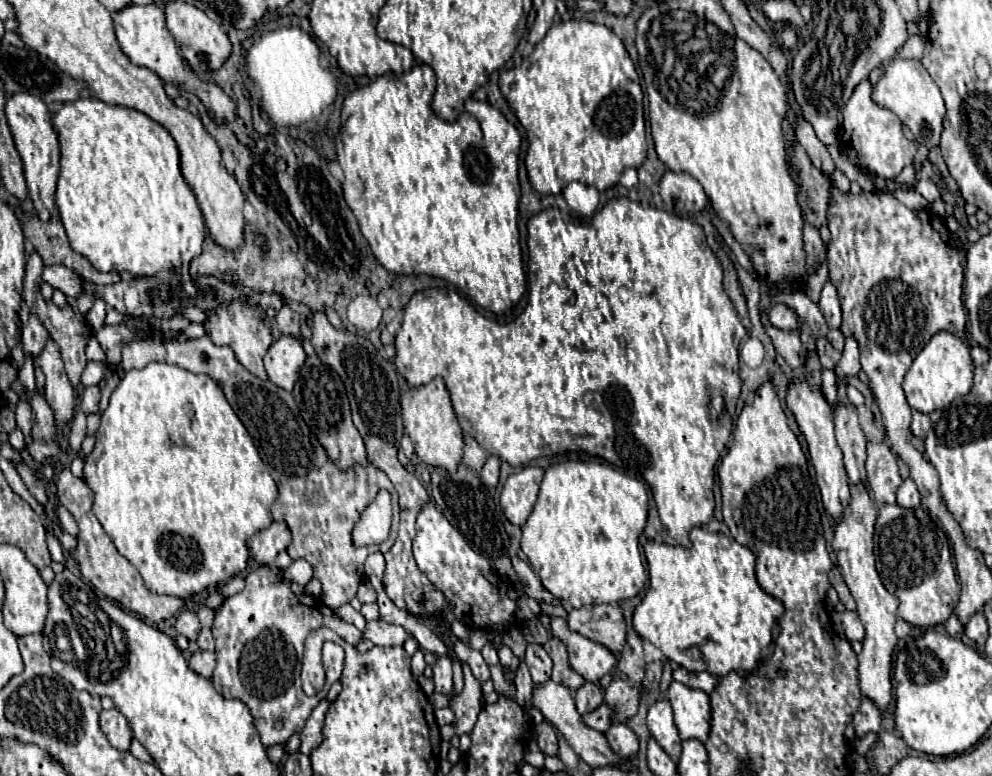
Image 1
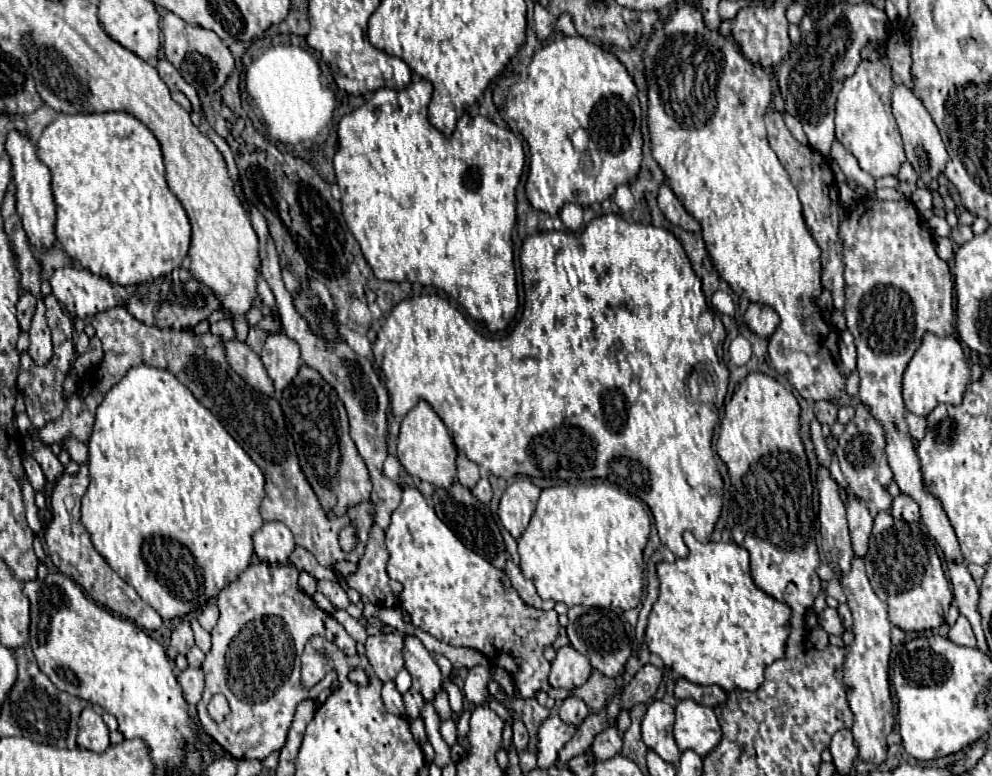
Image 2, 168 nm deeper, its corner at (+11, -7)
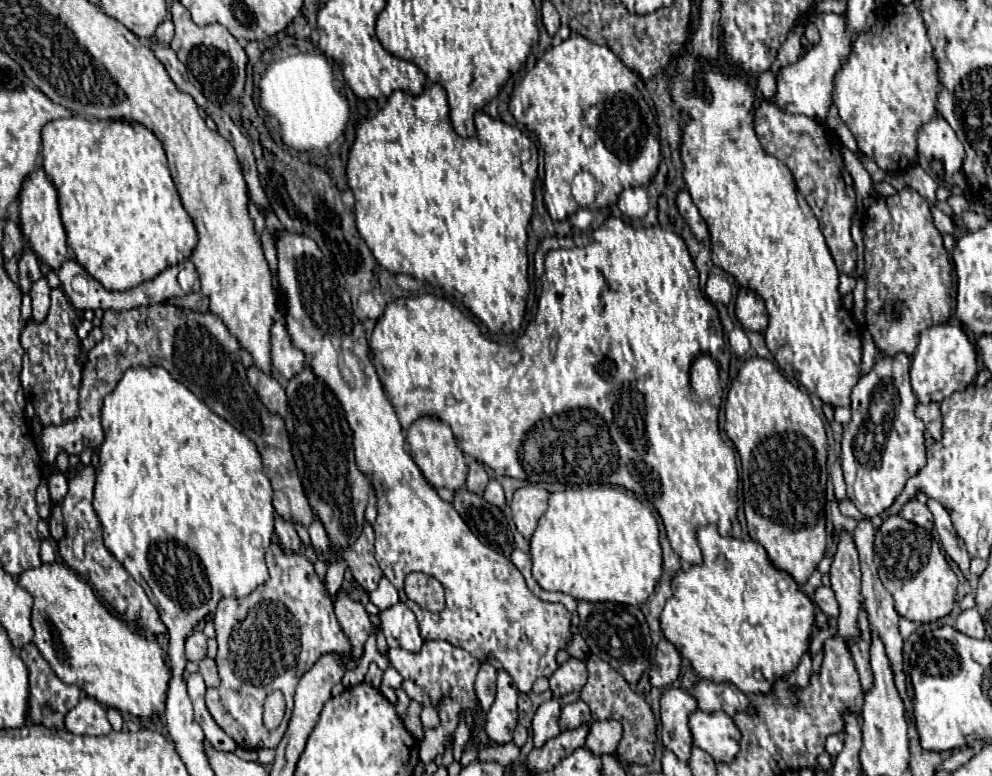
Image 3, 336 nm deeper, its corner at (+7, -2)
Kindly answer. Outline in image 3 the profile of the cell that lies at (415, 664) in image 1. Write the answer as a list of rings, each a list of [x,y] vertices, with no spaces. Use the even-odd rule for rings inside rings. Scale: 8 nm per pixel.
[[[390,666],[390,668],[384,672],[384,676],[382,676],[382,684],[390,686],[390,688],[394,688],[394,690],[402,684],[402,680],[404,680],[404,678],[402,678],[402,676],[398,674],[398,670],[392,668],[392,666]]]

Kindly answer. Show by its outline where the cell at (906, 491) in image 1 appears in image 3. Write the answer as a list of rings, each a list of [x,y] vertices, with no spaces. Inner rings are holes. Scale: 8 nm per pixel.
[[[910,500],[908,504],[904,504],[904,510],[902,510],[902,516],[908,520],[908,522],[914,522],[926,530],[932,530],[934,522],[932,522],[932,514],[928,510],[926,504],[920,504],[918,500]]]

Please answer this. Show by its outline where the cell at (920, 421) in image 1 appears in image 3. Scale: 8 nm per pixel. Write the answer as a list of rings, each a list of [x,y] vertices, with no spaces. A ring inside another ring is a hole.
[[[938,402],[918,404],[916,416],[918,416],[920,420],[924,420],[926,432],[928,432],[934,440],[940,440],[940,438],[942,438],[942,414],[940,414],[940,404],[938,404]]]

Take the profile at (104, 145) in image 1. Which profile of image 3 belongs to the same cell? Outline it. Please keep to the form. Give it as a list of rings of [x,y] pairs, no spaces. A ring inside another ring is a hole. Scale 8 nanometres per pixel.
[[[58,118],[48,122],[41,133],[44,172],[56,186],[62,224],[66,228],[68,246],[76,262],[92,274],[108,290],[130,290],[140,282],[152,280],[164,268],[190,258],[198,234],[192,218],[184,210],[174,188],[166,154],[160,140],[142,124],[128,120],[96,120]]]

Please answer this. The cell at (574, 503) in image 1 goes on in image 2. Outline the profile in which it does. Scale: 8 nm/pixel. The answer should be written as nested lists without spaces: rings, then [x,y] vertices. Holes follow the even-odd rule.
[[[596,481],[594,485],[558,485],[542,489],[530,525],[518,539],[520,569],[536,585],[542,599],[602,609],[632,609],[642,595],[642,549],[650,535],[650,521],[642,501],[630,493]]]

